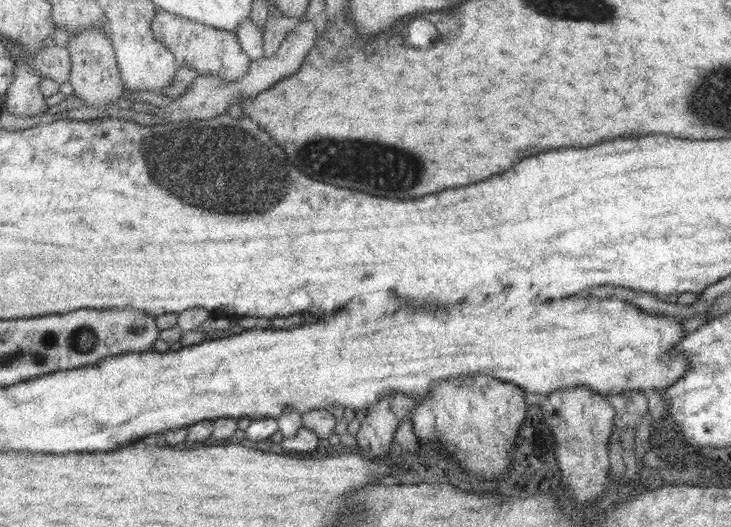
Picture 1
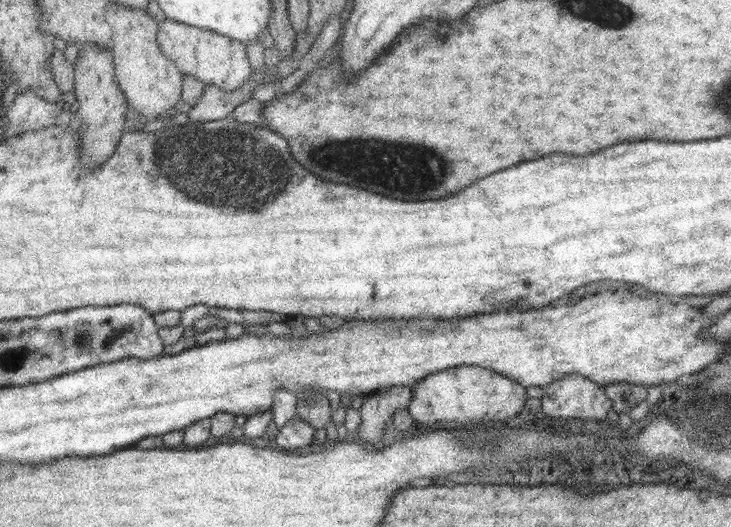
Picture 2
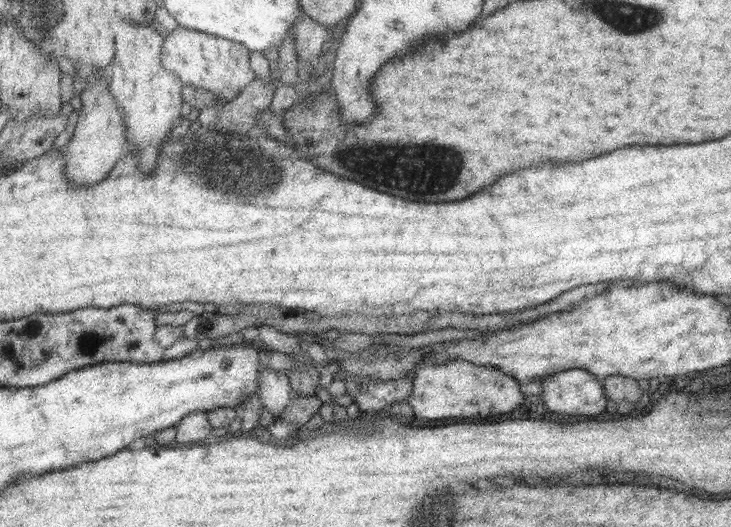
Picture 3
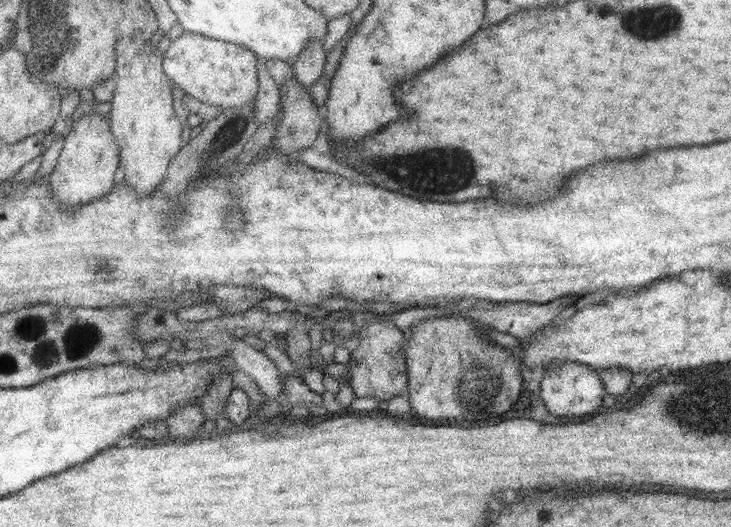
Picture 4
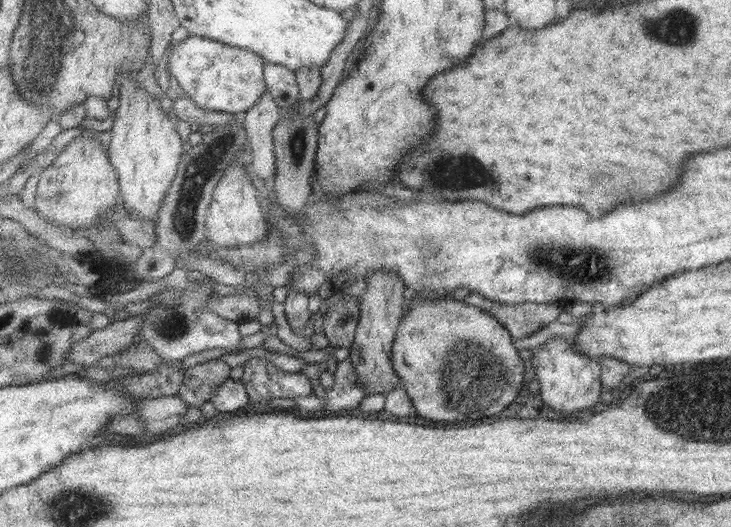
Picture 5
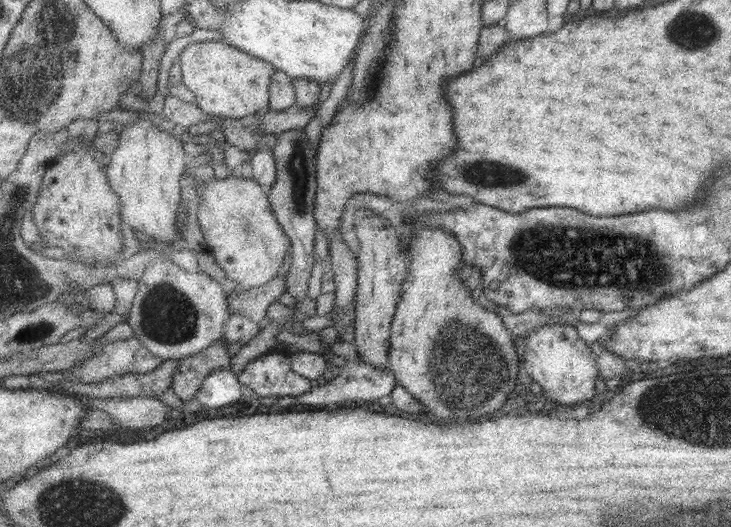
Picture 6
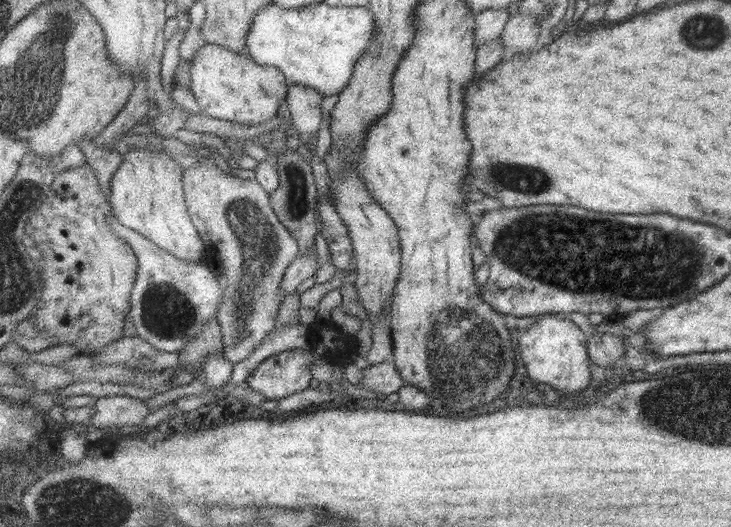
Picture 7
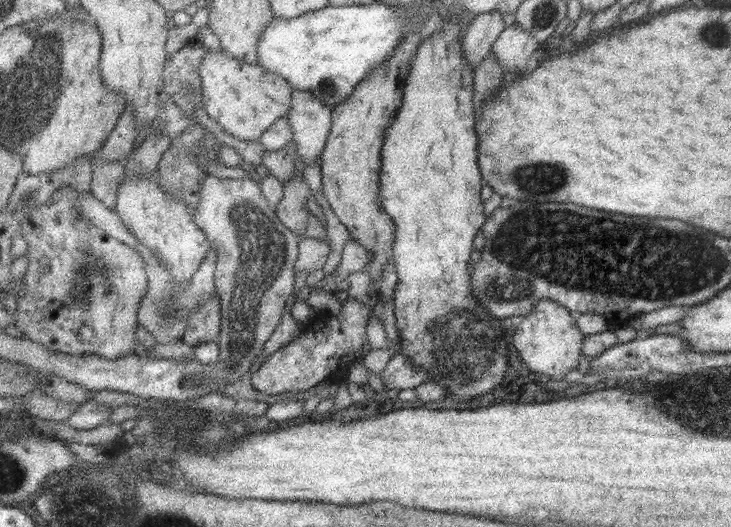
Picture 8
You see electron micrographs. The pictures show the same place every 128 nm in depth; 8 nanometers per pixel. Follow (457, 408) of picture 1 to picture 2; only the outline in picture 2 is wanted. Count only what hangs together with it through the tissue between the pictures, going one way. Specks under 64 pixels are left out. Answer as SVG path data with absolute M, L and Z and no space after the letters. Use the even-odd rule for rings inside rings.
M461 365L447 370L437 371L427 375L413 386L413 398L409 404L408 413L411 418L421 424L447 424L453 428L481 428L479 424L493 426L495 422L505 422L519 414L528 396L525 388L483 368L469 368Z

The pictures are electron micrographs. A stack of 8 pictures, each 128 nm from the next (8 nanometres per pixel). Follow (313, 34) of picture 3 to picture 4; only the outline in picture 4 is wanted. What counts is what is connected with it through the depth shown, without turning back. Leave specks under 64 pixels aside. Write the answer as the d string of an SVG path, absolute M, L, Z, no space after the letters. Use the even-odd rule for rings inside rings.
M313 40L313 44L303 50L293 62L297 79L309 90L321 76L324 76L327 51L322 44L323 42L319 42L319 40Z

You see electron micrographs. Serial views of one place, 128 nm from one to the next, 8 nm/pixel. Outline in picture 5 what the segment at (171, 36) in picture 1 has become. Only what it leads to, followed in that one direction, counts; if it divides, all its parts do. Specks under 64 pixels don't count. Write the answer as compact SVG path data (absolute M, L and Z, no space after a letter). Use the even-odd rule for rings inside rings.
M191 34L175 45L167 64L169 72L175 76L181 87L181 94L191 97L201 108L237 115L249 111L265 95L267 84L265 84L265 72L263 70L265 70L266 62L267 60L259 56L257 52Z

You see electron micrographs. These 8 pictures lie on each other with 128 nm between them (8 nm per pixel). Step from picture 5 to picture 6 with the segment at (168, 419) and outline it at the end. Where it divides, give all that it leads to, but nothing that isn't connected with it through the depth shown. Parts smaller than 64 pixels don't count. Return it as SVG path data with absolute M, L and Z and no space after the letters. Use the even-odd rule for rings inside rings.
M79 395L91 409L109 412L117 424L127 428L151 428L163 424L170 415L171 407L157 397L91 398Z

